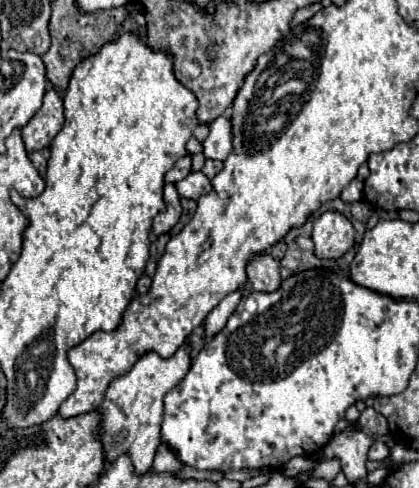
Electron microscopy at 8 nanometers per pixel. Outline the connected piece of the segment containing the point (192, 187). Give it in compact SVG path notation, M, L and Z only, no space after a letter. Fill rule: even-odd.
M198 171L198 173L190 173L186 179L178 181L176 189L178 189L180 197L198 201L202 195L208 195L212 191L212 185L210 185L210 179L202 171Z

